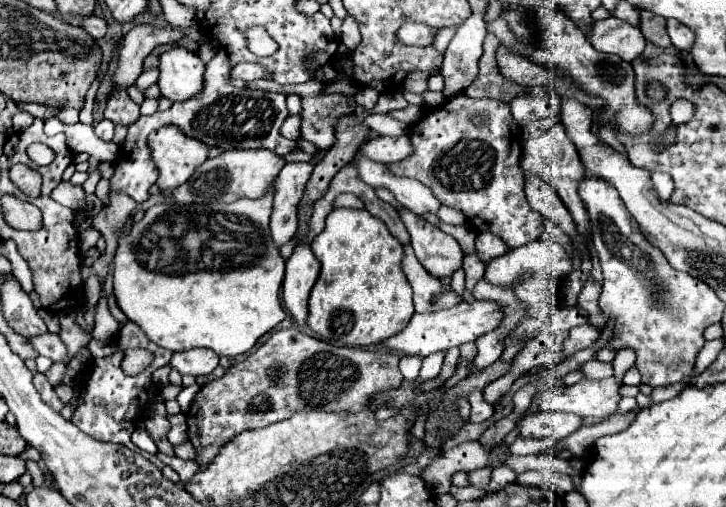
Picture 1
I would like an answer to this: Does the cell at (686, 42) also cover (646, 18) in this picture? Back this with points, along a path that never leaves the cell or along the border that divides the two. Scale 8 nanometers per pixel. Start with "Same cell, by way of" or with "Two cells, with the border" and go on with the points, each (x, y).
Two cells, with the border (667, 20), (667, 32), (670, 36), (671, 42), (673, 43), (673, 46)

